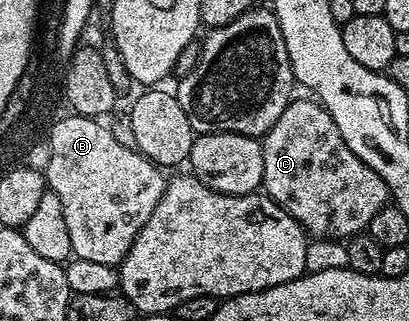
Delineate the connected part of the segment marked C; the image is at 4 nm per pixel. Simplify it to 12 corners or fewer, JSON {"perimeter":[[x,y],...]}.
{"perimeter":[[316,98],[260,140],[264,194],[310,236],[360,235],[389,186]]}

